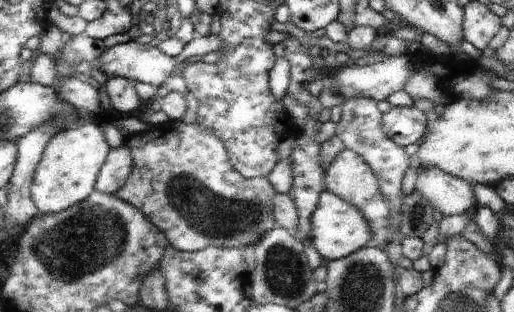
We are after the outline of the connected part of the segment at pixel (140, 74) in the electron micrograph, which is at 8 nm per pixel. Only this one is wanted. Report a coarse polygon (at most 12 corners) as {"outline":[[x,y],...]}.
{"outline":[[130,40],[101,53],[111,77],[163,86],[183,64]]}

